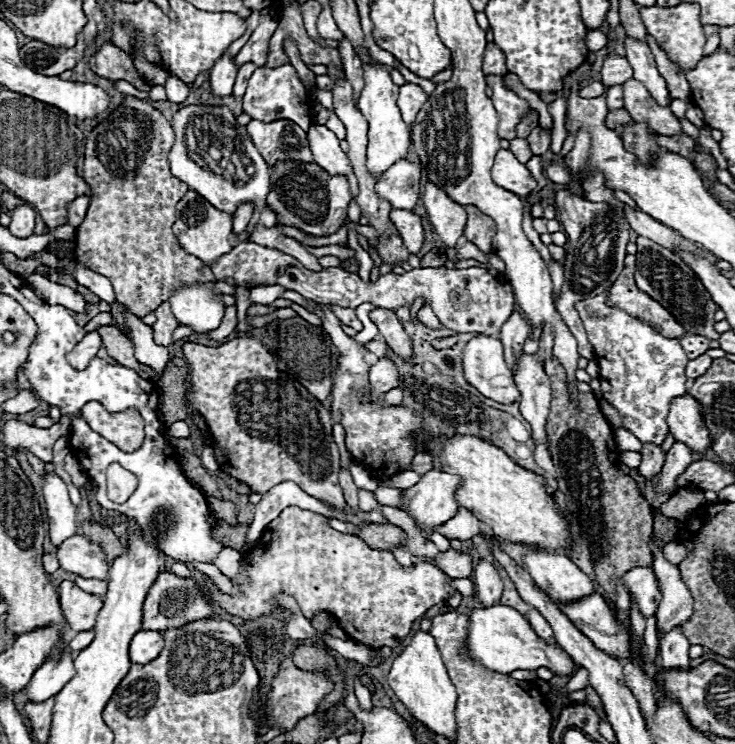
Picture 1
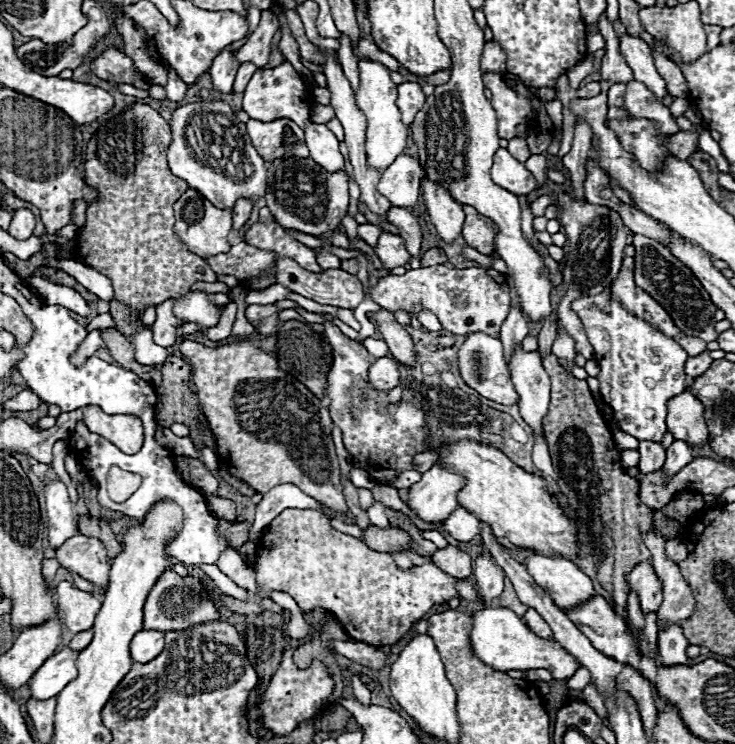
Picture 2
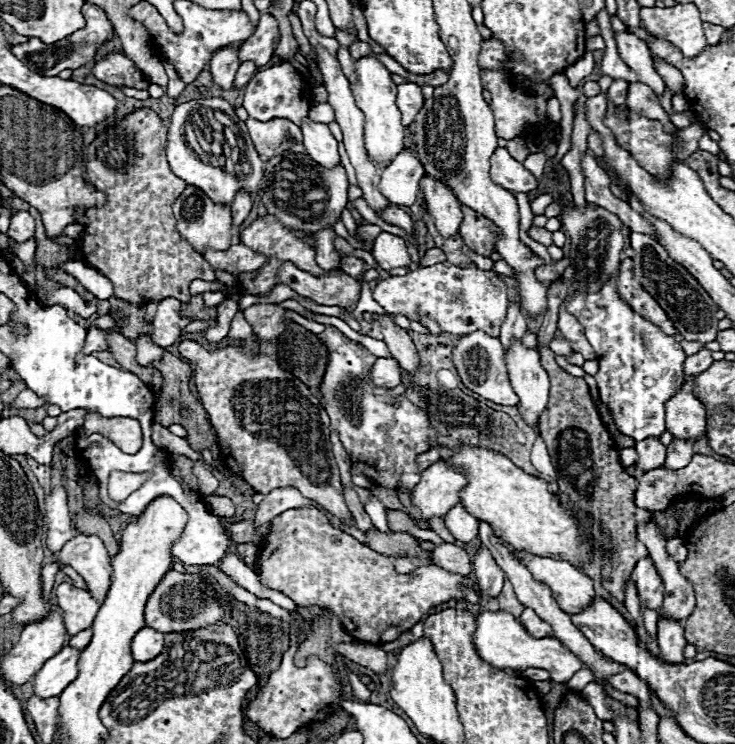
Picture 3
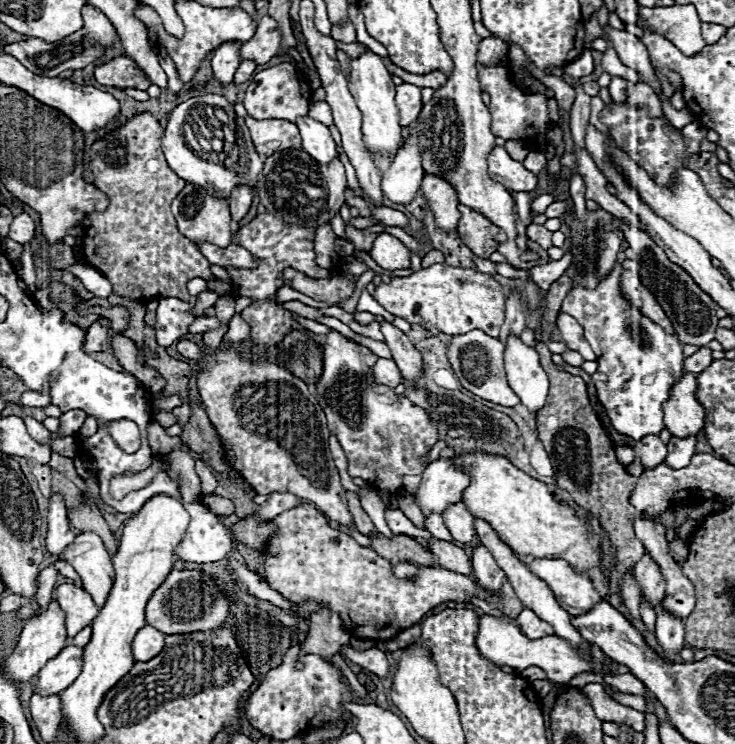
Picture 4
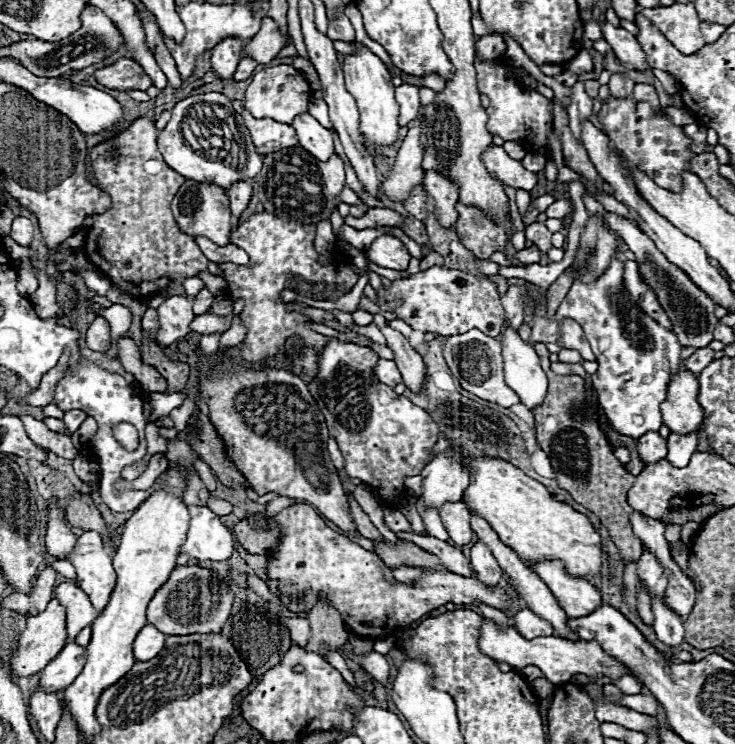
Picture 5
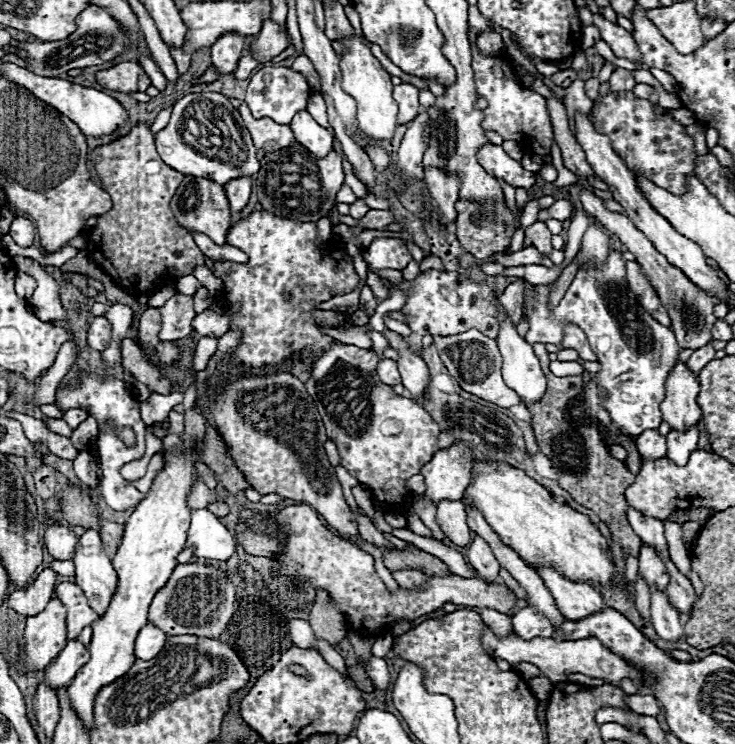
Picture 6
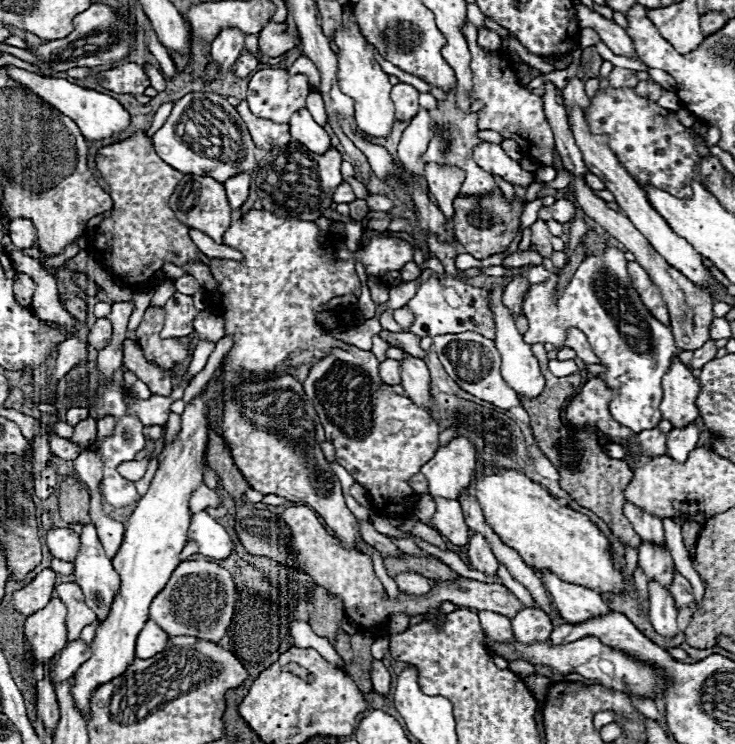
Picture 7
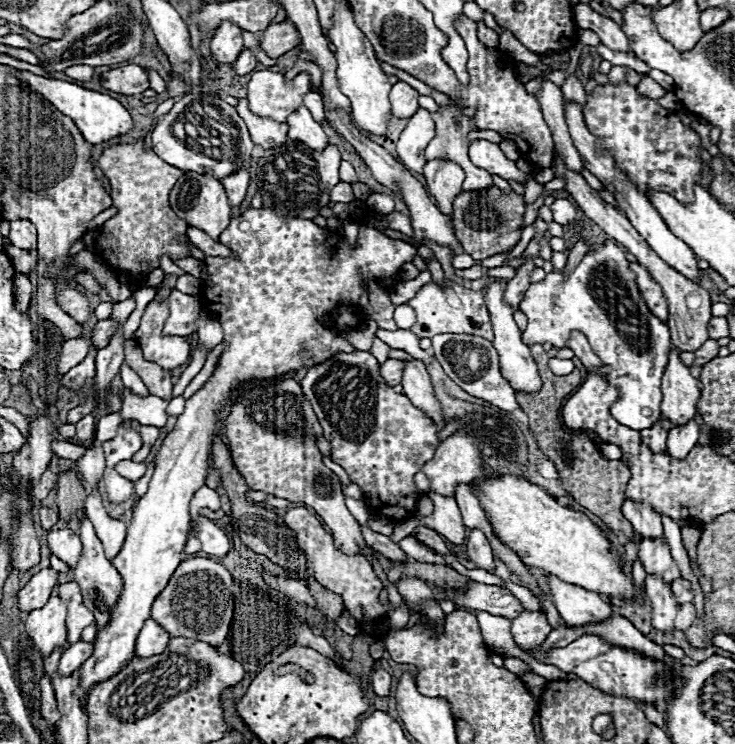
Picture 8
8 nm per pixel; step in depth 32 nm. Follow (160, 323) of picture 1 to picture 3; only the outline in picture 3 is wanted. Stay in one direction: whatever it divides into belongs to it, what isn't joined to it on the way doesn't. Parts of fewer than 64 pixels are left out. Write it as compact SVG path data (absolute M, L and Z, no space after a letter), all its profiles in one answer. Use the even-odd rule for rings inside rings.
M166 298L158 304L158 312L154 316L154 342L162 348L168 348L172 346L178 338L180 338L180 332L182 328L190 322L188 318L182 318L178 316L178 308L180 308L180 300L176 298Z

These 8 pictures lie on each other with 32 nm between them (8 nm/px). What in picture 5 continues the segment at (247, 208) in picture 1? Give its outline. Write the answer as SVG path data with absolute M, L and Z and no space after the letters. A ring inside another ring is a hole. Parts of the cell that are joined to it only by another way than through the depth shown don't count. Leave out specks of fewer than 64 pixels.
M236 182L236 184L232 184L232 188L228 190L228 198L230 198L232 216L240 218L242 212L248 208L250 198L252 198L252 186L250 186L250 182Z

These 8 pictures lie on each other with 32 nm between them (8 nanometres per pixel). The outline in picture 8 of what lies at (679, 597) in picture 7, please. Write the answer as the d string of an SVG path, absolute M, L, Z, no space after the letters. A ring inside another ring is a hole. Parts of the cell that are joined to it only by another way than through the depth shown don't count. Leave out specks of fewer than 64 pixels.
M678 578L670 584L674 596L676 596L676 602L678 604L686 604L686 602L692 602L694 600L694 592L692 592L692 584L684 578Z

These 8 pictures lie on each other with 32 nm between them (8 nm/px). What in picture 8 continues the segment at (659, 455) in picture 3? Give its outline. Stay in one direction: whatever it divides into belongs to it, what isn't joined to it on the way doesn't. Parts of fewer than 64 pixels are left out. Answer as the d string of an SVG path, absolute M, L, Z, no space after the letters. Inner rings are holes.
M656 422L650 430L642 430L642 444L646 444L652 452L666 452L666 436L668 432L662 430L660 422Z

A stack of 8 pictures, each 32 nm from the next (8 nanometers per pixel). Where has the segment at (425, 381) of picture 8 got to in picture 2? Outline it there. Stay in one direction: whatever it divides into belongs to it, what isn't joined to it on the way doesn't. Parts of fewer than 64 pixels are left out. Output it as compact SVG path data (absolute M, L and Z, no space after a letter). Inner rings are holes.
M378 310L378 312L370 312L372 322L378 324L378 330L384 338L384 342L388 344L392 356L396 360L400 360L406 366L414 366L414 344L410 334L404 330L404 326L400 326L394 318L392 312L386 310Z

